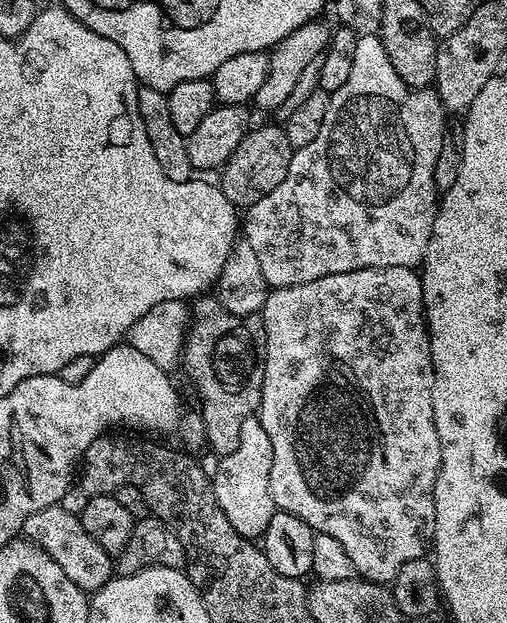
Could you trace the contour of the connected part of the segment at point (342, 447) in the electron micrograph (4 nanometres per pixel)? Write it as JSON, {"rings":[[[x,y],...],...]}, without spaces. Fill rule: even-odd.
{"rings":[[[385,266],[384,268],[353,270],[345,274],[329,274],[325,278],[317,278],[313,282],[301,282],[284,288],[271,288],[265,298],[261,315],[265,326],[265,370],[263,371],[263,389],[261,390],[261,402],[257,415],[261,426],[265,426],[265,434],[269,434],[269,443],[273,445],[273,466],[269,470],[269,490],[273,494],[276,509],[301,518],[301,522],[308,524],[314,533],[320,532],[321,534],[329,534],[329,538],[337,538],[337,542],[341,542],[341,550],[345,550],[345,554],[349,554],[349,562],[353,562],[356,573],[362,579],[372,580],[375,584],[384,586],[390,585],[397,574],[397,570],[401,570],[401,566],[405,566],[405,562],[421,560],[428,555],[435,538],[435,483],[437,482],[437,474],[441,470],[441,442],[437,438],[437,426],[433,418],[435,371],[431,357],[431,335],[427,333],[427,317],[423,311],[423,282],[420,273],[416,269],[405,266]]]}

